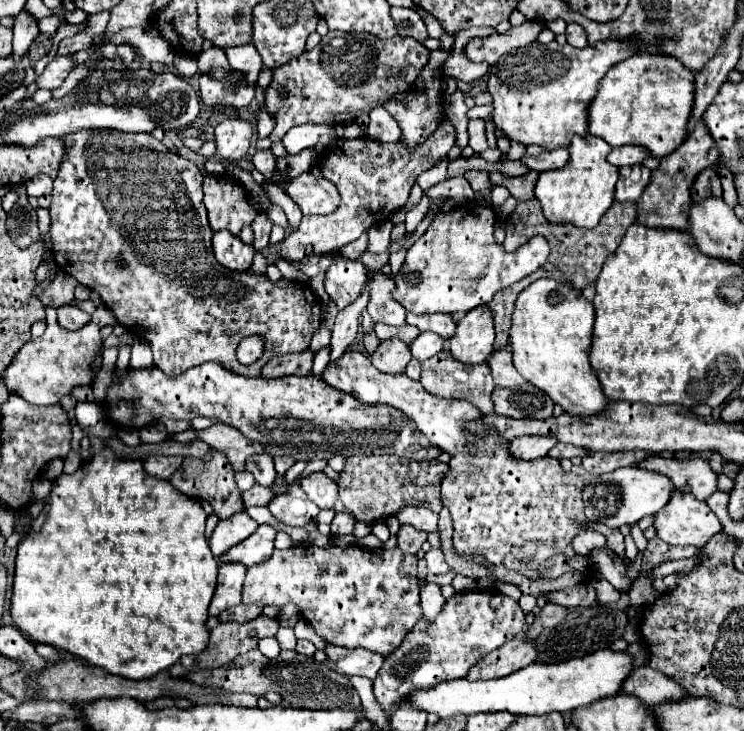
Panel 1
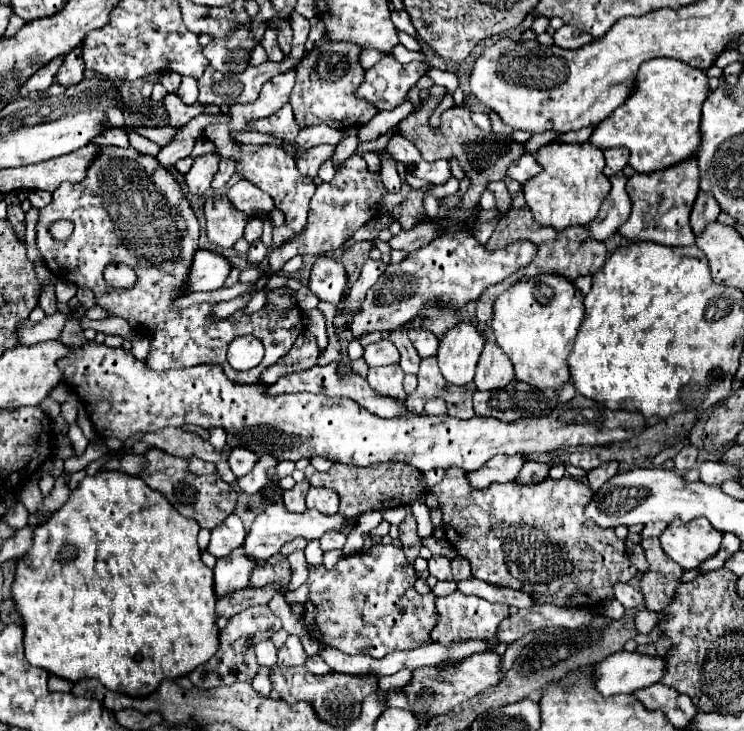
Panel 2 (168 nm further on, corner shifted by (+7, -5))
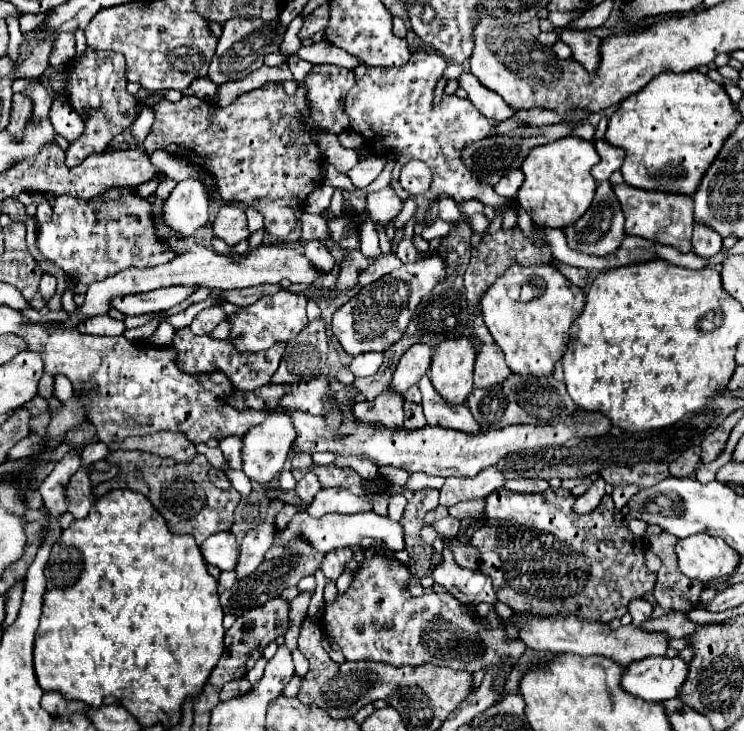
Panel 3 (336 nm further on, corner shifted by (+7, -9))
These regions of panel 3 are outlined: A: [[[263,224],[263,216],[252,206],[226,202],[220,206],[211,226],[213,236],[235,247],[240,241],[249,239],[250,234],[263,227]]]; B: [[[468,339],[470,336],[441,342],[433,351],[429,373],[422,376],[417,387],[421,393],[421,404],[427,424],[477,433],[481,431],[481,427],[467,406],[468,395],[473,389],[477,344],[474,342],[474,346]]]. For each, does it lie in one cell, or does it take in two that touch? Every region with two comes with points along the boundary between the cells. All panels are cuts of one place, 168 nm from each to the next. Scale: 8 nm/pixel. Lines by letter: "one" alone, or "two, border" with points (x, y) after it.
A: two, border (243, 205), (246, 227), (251, 232)
B: two, border (429, 373), (428, 376), (431, 384), (442, 397), (451, 403), (466, 403)

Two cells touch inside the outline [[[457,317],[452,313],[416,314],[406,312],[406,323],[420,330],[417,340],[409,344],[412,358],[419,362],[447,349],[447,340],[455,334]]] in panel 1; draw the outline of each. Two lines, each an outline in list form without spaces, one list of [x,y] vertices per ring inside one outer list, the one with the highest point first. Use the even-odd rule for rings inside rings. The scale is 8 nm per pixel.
[[[406,312],[406,323],[418,327],[420,332],[432,332],[444,339],[455,334],[457,317],[452,313],[416,314]]]
[[[420,332],[417,340],[409,344],[409,349],[411,350],[412,358],[417,358],[421,362],[447,349],[447,341],[437,333]]]

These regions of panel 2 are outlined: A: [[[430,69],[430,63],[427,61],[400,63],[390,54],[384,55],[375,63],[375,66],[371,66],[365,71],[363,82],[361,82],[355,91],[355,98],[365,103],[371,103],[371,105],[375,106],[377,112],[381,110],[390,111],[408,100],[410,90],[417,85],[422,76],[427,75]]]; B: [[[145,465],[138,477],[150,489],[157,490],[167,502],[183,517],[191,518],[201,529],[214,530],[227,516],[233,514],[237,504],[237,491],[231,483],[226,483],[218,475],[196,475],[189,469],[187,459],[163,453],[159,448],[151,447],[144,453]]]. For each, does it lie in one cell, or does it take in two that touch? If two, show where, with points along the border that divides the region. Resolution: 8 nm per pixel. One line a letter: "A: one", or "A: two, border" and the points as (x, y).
A: one
B: one

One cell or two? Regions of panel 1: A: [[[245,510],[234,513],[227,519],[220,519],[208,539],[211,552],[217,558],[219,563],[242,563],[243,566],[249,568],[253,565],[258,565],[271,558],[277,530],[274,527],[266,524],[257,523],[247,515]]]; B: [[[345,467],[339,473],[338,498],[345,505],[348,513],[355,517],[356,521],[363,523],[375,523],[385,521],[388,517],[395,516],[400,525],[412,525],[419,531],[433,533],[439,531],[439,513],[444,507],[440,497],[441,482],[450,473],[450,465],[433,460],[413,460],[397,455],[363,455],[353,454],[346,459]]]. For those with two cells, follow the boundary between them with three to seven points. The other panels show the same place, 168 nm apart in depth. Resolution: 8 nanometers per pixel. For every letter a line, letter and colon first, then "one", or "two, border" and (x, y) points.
A: two, border (259, 525), (250, 535), (239, 543), (234, 544), (217, 559)
B: two, border (437, 514), (426, 507), (410, 505), (403, 506), (393, 515)

